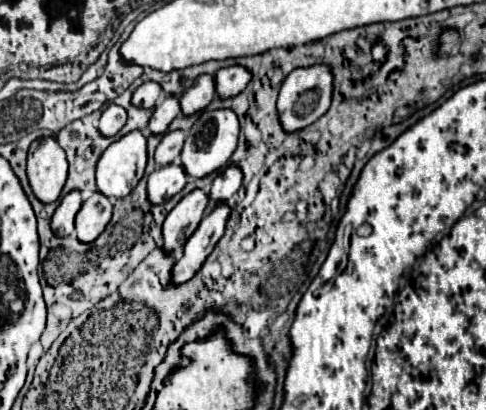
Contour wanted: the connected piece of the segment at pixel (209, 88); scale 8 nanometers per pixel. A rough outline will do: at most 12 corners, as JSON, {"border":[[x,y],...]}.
{"border":[[199,75],[179,103],[191,117],[203,111],[215,93],[215,81]]}

